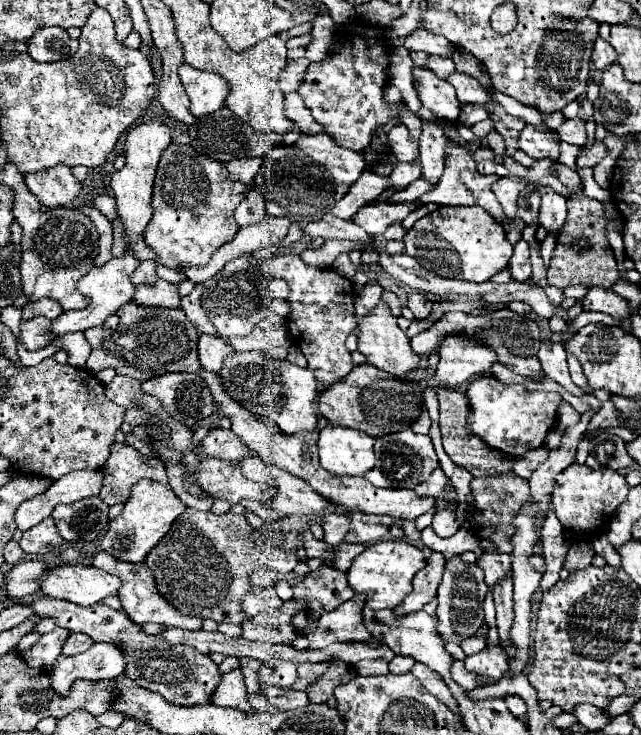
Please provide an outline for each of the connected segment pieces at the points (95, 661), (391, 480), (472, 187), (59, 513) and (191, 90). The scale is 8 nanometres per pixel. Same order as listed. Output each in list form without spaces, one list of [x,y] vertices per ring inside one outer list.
[[[93,644],[87,652],[65,656],[59,654],[51,666],[49,680],[57,696],[67,696],[75,680],[101,680],[117,678],[125,670],[123,652],[113,644]]]
[[[411,428],[377,438],[375,456],[377,456],[377,464],[373,466],[373,470],[365,474],[365,478],[379,488],[415,488],[417,484],[425,482],[429,474],[439,466],[431,438],[425,434],[415,434],[411,432]]]
[[[449,142],[449,156],[445,158],[445,172],[439,180],[439,184],[425,192],[419,200],[421,204],[429,204],[429,202],[435,202],[439,206],[481,206],[485,208],[485,212],[489,212],[503,228],[505,228],[505,236],[511,244],[517,244],[521,240],[521,232],[525,228],[525,222],[521,218],[509,218],[505,216],[501,204],[497,204],[497,198],[493,196],[493,190],[491,190],[491,184],[493,180],[497,180],[497,176],[481,176],[475,168],[475,160],[471,158],[471,154],[463,148],[463,146],[457,146],[453,142]]]
[[[91,496],[85,500],[77,500],[73,504],[59,504],[53,514],[57,530],[67,542],[93,542],[101,538],[107,530],[109,506],[101,500],[101,496]]]
[[[185,62],[179,70],[179,76],[191,100],[193,116],[199,118],[217,112],[219,108],[225,106],[229,84],[225,84],[225,80],[219,74],[197,70]]]

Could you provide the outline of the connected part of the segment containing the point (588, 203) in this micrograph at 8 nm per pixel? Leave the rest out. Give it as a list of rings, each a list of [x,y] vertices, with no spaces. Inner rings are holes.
[[[585,194],[581,196],[573,196],[567,200],[567,220],[565,220],[565,228],[561,228],[559,236],[557,236],[557,246],[553,250],[551,256],[551,264],[547,270],[547,280],[549,284],[557,286],[557,288],[569,288],[569,286],[601,286],[601,288],[611,288],[613,282],[619,278],[617,272],[617,262],[613,256],[613,250],[609,248],[609,244],[605,242],[605,216],[593,212],[593,206],[597,202],[587,198]]]

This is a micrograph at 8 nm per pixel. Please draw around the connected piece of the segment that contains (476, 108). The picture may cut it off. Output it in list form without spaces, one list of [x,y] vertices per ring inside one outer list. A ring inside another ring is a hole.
[[[461,104],[461,116],[459,120],[465,124],[465,126],[473,126],[475,122],[481,122],[485,120],[489,114],[485,110],[485,106],[481,104]]]

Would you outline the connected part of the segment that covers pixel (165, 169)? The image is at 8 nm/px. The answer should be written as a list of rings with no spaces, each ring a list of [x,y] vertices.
[[[169,144],[159,160],[153,188],[153,218],[145,228],[145,242],[159,254],[167,268],[205,266],[213,252],[233,240],[239,226],[233,210],[245,198],[247,186],[235,182],[217,160],[201,156],[185,144]]]

